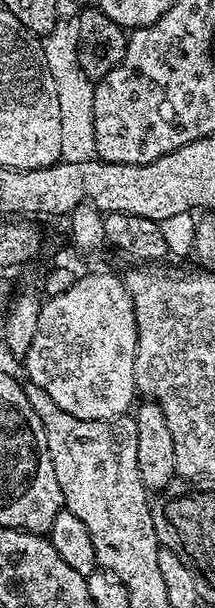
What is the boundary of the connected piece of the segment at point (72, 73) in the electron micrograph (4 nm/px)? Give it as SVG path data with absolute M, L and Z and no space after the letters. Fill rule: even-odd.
M59 19L51 32L43 39L43 57L55 80L58 90L59 118L61 119L60 157L65 163L84 162L95 159L94 142L94 88L93 79L89 78L78 62L78 20Z

